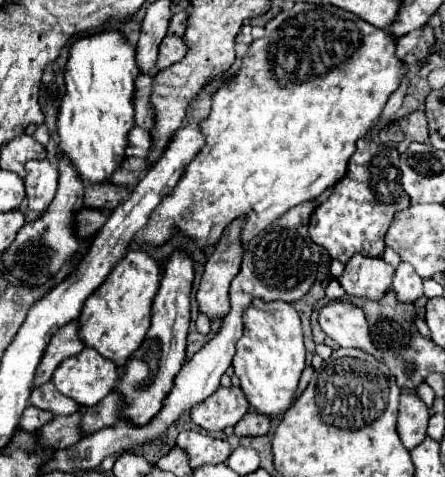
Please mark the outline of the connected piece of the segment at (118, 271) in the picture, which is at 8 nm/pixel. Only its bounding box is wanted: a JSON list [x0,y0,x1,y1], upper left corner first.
[78,250,160,366]

